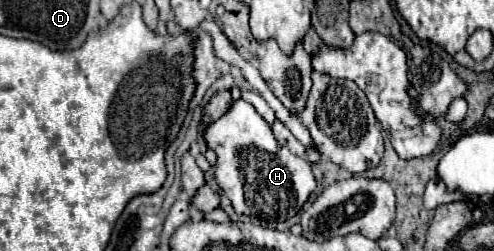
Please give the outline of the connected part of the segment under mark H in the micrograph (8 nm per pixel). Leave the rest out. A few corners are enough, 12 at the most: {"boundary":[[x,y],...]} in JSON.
{"boundary":[[244,99],[204,137],[236,213],[286,221],[310,163]]}

